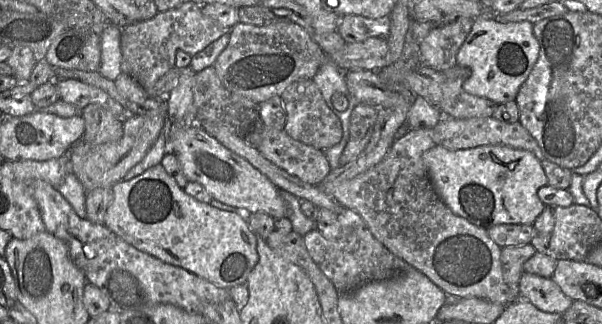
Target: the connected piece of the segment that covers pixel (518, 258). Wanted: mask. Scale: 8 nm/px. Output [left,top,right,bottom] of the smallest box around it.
[500,244,536,299]

